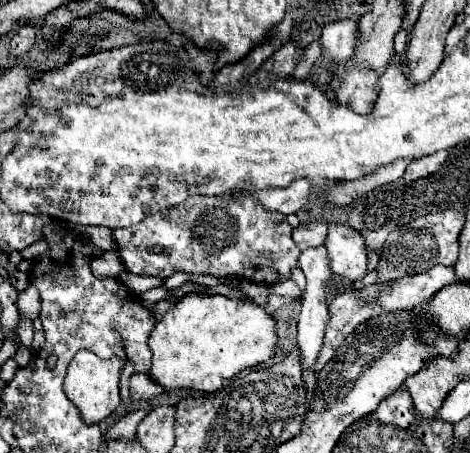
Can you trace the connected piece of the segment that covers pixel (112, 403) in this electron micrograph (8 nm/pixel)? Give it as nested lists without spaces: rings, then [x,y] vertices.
[[[81,350],[75,354],[67,368],[67,376],[63,382],[63,390],[67,398],[81,410],[85,420],[89,424],[101,422],[107,418],[119,404],[121,404],[121,394],[119,394],[119,378],[123,370],[123,360],[121,358],[109,358],[103,360],[91,350]]]

